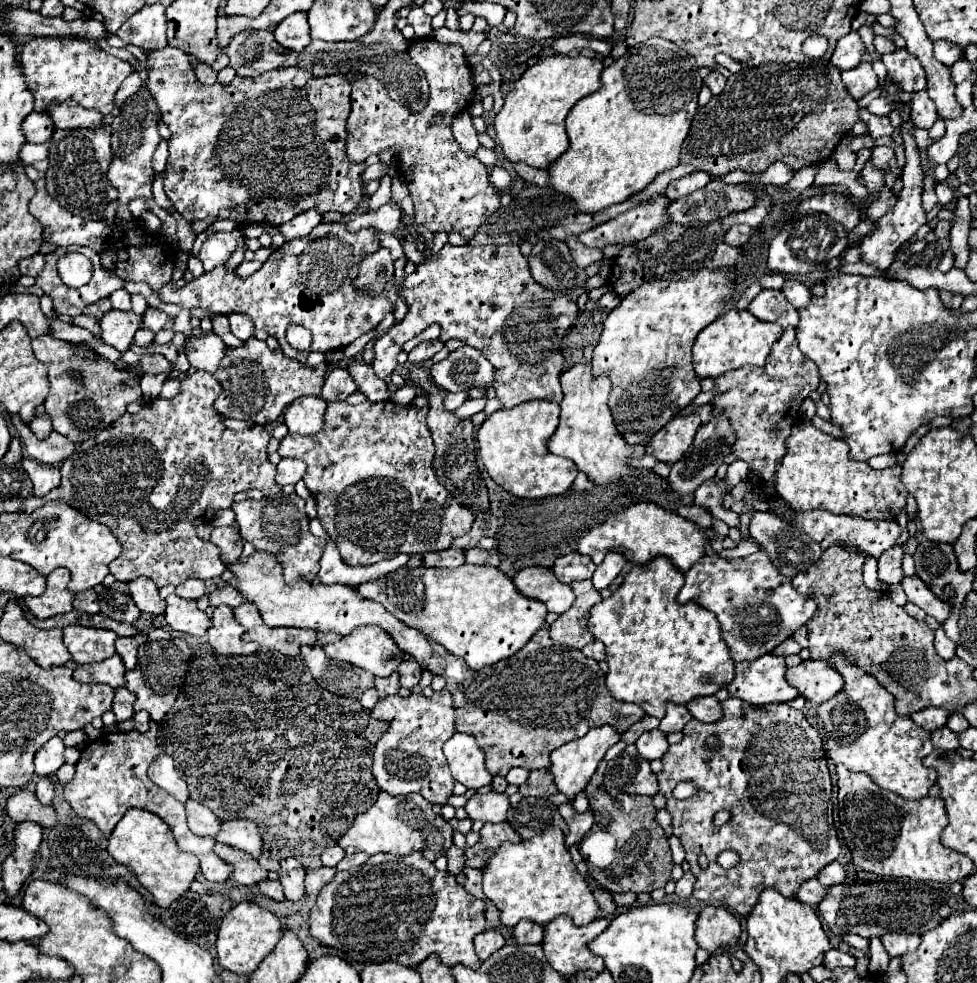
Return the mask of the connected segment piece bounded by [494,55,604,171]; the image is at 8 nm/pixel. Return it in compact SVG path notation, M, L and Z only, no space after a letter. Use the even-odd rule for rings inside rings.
M548 55L544 61L528 67L524 75L512 83L504 97L504 107L494 117L496 141L502 145L506 159L548 171L548 167L568 149L564 129L568 111L576 105L576 101L600 87L602 69L604 65L600 59L588 59L584 55Z

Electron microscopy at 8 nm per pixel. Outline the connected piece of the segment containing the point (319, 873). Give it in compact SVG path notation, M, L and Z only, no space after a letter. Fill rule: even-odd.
M332 867L310 869L306 873L306 895L318 895L318 891L322 889L322 885L330 883L334 875L336 875L336 869L332 869Z

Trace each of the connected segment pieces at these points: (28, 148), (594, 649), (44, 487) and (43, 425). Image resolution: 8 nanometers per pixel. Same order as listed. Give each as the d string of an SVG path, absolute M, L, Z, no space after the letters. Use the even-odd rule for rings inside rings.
M44 141L40 145L34 145L34 143L24 143L24 147L20 149L20 159L24 165L32 165L34 161L40 161L40 159L46 159L48 157L48 147L50 147L50 141Z
M594 641L594 643L586 645L581 651L586 657L596 659L596 661L604 661L606 659L606 647L600 641Z
M24 459L22 461L32 485L34 485L34 495L44 497L48 491L60 485L60 469L36 463L34 459Z
M44 405L36 407L36 417L34 421L28 425L32 429L32 433L38 437L38 439L46 439L50 433L52 433L52 421L50 421L50 415L46 413Z

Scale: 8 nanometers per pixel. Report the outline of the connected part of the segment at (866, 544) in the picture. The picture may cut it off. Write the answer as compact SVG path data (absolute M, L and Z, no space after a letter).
M798 513L794 527L810 535L816 543L820 543L822 549L838 543L860 547L864 553L872 557L880 557L888 547L894 547L898 543L898 537L902 533L902 527L896 521L866 521L860 517L850 515L834 515L834 513Z

